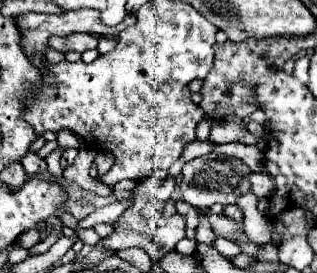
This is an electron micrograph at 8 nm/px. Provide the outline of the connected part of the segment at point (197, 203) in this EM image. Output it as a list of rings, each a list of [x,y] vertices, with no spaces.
[[[208,153],[202,157],[196,157],[192,161],[188,161],[182,169],[182,181],[174,187],[170,199],[164,201],[166,205],[176,205],[178,201],[184,201],[192,207],[200,207],[200,209],[208,209],[214,203],[238,203],[238,199],[246,193],[250,193],[250,171],[248,165],[238,159],[238,157],[226,157],[226,155],[218,155],[218,153]]]

